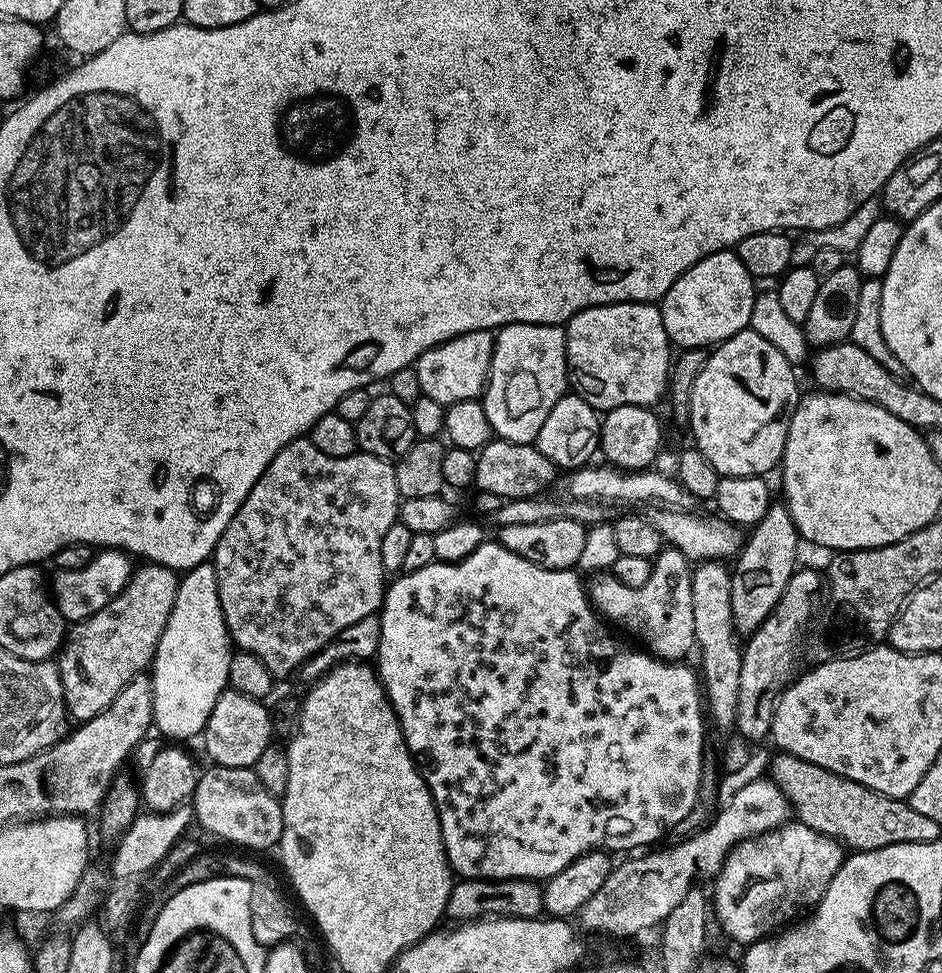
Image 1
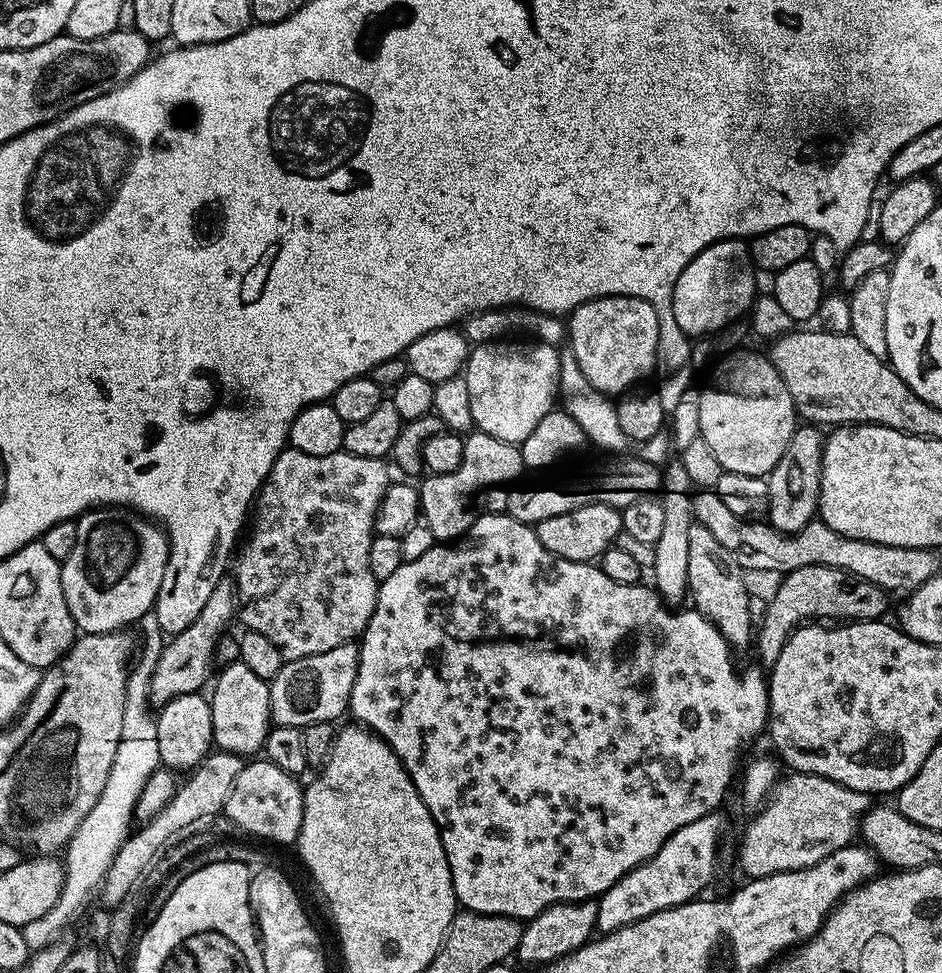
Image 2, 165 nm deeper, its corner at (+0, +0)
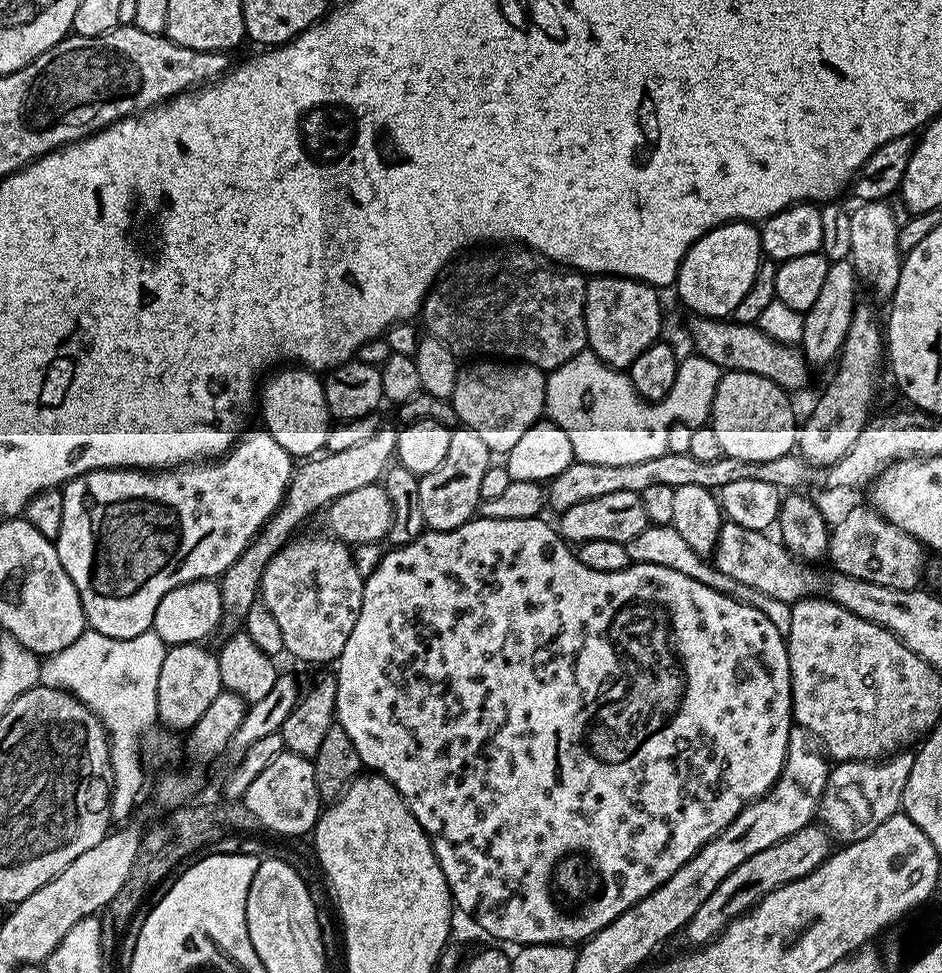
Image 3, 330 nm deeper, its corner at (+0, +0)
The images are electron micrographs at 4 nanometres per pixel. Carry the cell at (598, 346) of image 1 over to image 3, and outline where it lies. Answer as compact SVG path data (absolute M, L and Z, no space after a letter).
M597 276L591 277L587 284L587 298L586 298L586 330L588 338L588 348L598 354L598 358L602 358L607 365L611 368L618 368L621 370L626 370L629 365L631 365L635 358L638 358L640 354L649 348L651 344L657 343L657 340L661 337L659 336L660 330L662 328L662 308L660 306L660 296L659 291L653 286L644 284L638 280L626 279L623 276Z

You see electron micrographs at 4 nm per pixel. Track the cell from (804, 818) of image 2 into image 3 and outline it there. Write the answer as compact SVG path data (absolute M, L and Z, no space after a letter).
M901 750L875 762L846 760L837 763L829 771L826 790L820 799L819 823L823 824L841 845L866 838L870 830L878 830L878 826L882 826L886 818L901 811L902 790L906 790L910 766L914 766L914 755L908 750Z

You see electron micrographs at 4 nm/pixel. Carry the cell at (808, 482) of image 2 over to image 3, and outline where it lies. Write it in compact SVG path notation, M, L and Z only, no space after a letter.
M857 307L854 318L850 322L850 330L846 334L846 342L840 350L836 373L832 381L824 388L824 393L816 400L808 421L803 421L798 432L798 455L813 469L823 470L830 467L838 458L845 456L858 442L862 430L870 422L868 411L872 408L872 395L876 392L876 367L886 356L886 340L882 335L882 324L876 321L876 312L872 308Z

